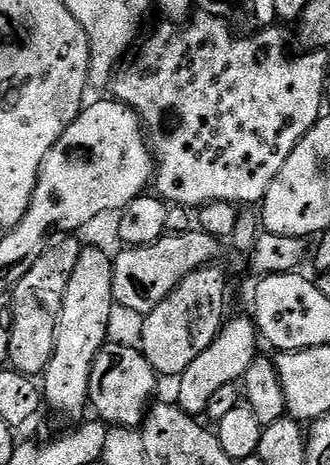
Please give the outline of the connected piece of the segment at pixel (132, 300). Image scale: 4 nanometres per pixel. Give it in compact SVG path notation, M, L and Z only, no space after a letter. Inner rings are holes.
M186 230L163 235L155 243L142 248L122 247L122 252L112 257L111 286L115 303L142 313L155 310L155 306L159 306L159 302L163 302L163 298L167 298L187 274L216 261L213 259L221 252L217 244L220 244L218 237L200 230Z

